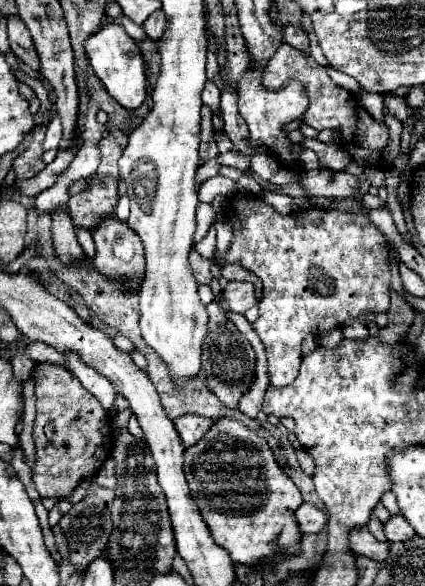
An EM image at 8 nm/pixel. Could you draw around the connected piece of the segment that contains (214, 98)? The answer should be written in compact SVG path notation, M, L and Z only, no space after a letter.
M207 81L205 83L201 98L204 104L210 106L213 114L218 112L220 105L220 91L213 82Z

